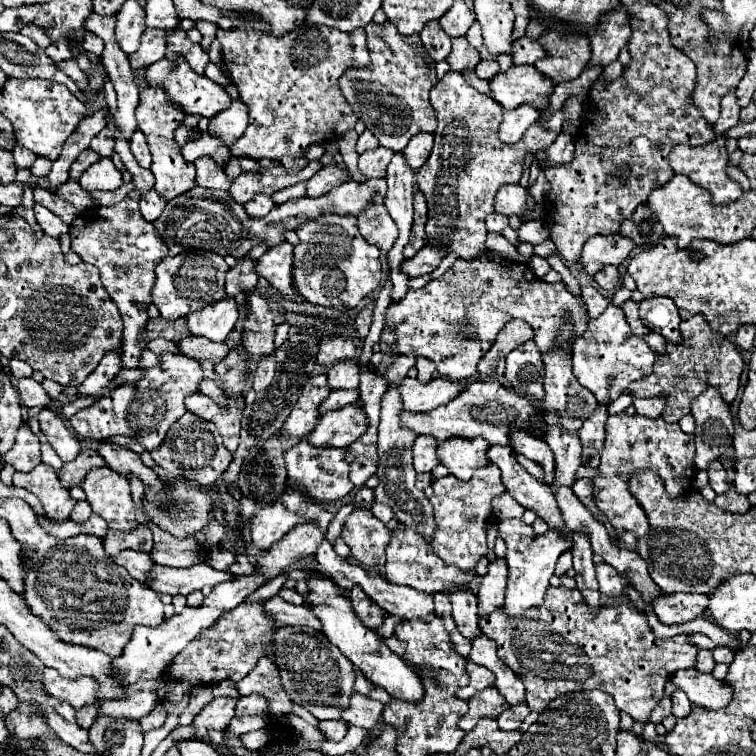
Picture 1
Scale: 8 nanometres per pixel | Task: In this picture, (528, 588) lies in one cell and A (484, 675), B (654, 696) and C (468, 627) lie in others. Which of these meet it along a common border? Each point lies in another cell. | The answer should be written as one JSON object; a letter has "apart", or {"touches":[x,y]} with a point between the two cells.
{"A":"apart","B":{"touches":[527,610]},"C":"apart"}

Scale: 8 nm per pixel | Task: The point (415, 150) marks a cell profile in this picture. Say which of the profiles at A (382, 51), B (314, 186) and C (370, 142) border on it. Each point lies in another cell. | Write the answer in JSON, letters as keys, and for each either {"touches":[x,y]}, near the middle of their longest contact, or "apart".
{"A":{"touches":[414,135]},"B":"apart","C":"apart"}

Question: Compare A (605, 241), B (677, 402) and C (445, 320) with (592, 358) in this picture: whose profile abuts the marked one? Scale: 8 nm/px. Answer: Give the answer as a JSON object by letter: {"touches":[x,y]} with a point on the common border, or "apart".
{"A":"apart","B":{"touches":[644,376]},"C":{"touches":[583,332]}}

